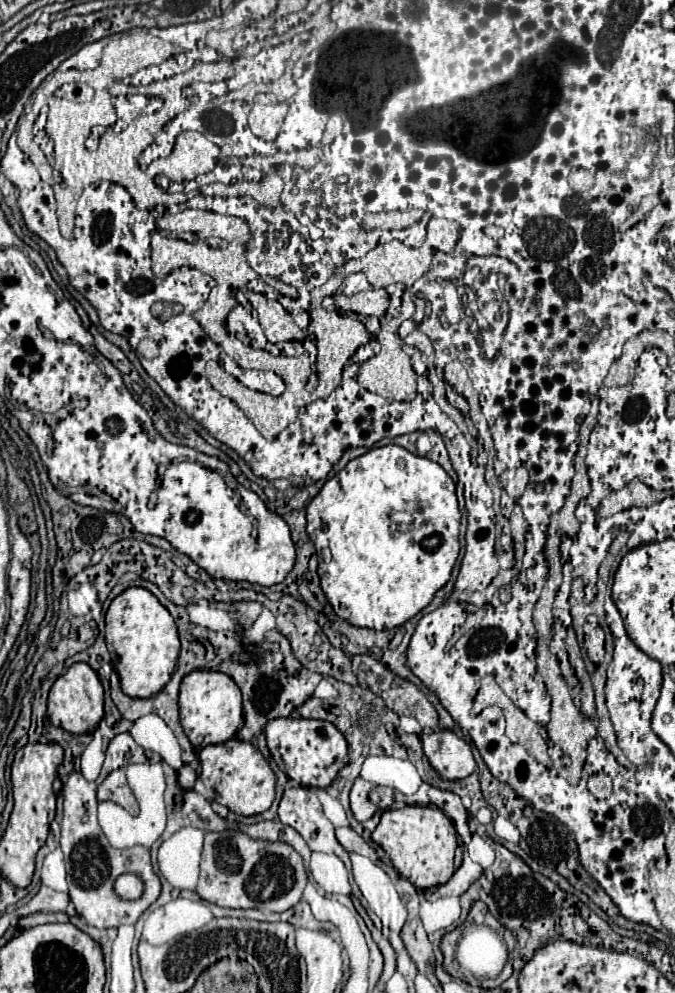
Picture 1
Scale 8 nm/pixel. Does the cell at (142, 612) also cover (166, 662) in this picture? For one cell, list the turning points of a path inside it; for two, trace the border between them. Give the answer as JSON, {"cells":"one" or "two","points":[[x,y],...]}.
{"cells":"one","points":[[152,637],[161,653]]}

